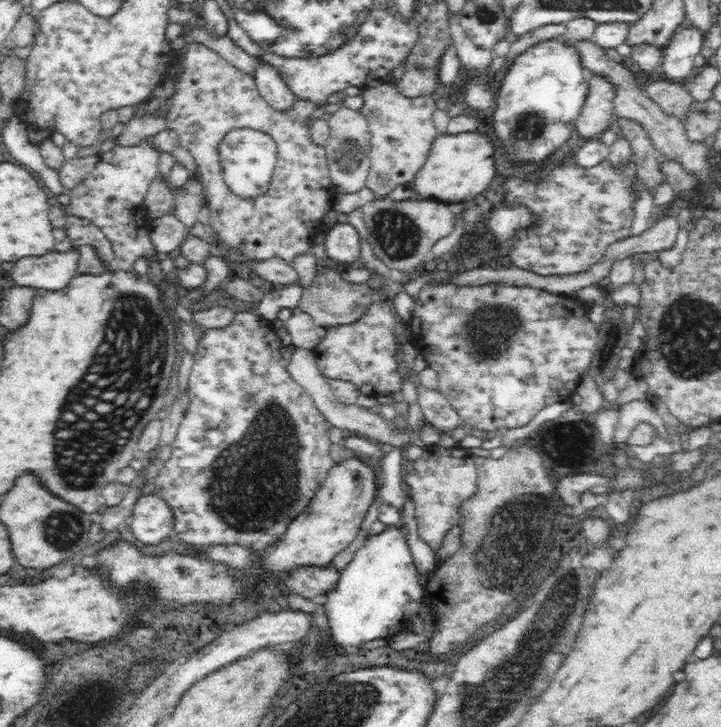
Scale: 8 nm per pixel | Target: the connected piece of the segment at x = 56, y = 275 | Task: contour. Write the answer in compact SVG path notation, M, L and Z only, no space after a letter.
M76 246L64 252L52 250L38 258L22 258L16 262L10 275L15 286L55 291L68 286L77 275L78 260L80 250Z

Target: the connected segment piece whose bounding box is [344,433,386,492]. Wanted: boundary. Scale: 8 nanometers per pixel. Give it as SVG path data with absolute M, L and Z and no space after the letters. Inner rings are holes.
M346 433L344 437L346 452L350 453L357 462L361 462L372 471L375 480L375 492L380 492L380 480L382 480L382 460L386 450L384 442L368 437L368 435Z

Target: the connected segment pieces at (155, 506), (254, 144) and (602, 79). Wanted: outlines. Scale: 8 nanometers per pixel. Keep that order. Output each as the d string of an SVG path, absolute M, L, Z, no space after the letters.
M156 492L142 494L130 516L129 528L148 544L158 544L173 536L176 517L174 507Z
M252 129L232 130L220 146L220 159L227 170L225 174L232 189L242 195L253 195L267 187L267 180L270 179L277 161L277 146L272 135L267 132Z
M590 75L589 93L575 125L580 139L600 136L606 128L614 126L616 94L616 83L608 75Z

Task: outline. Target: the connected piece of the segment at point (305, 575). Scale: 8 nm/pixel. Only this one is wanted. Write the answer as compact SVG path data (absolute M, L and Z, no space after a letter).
M334 565L324 569L300 568L286 580L286 586L308 600L322 600L332 590L336 590L340 582L340 572Z

